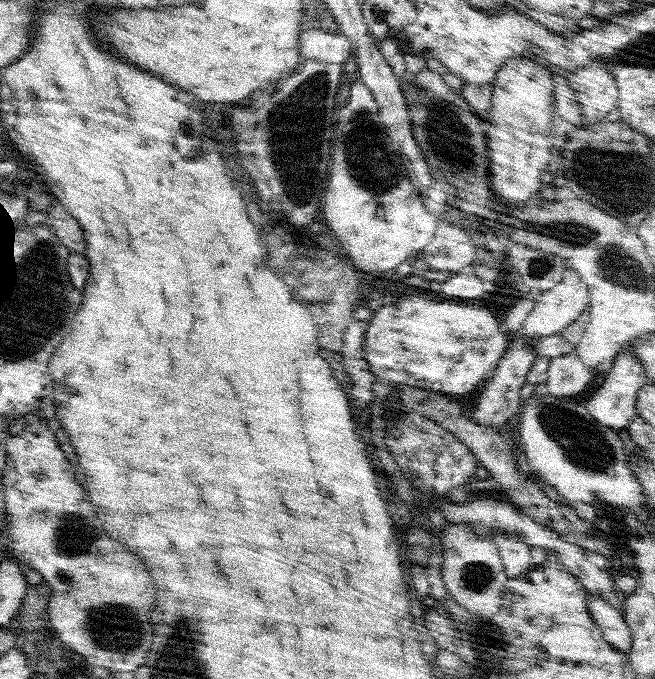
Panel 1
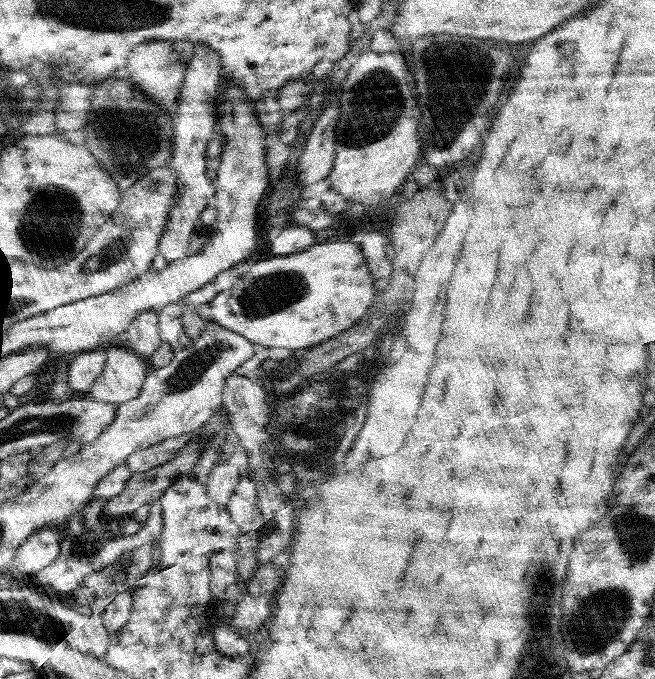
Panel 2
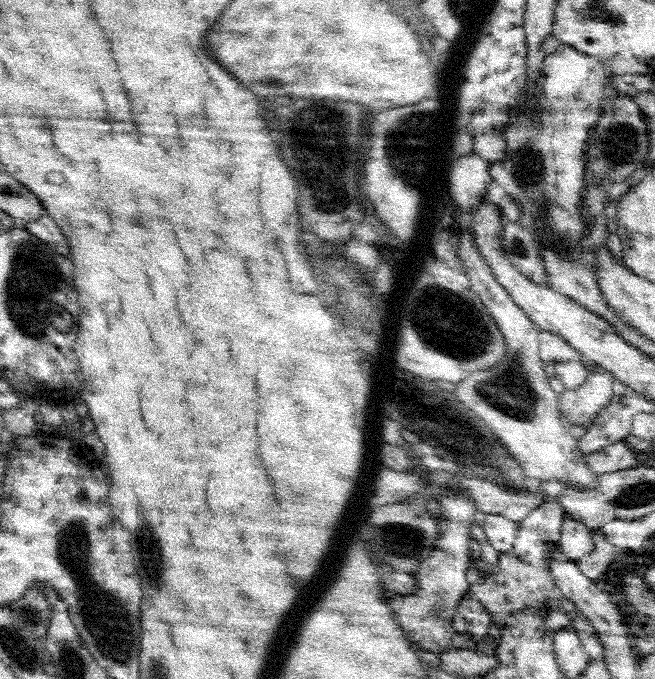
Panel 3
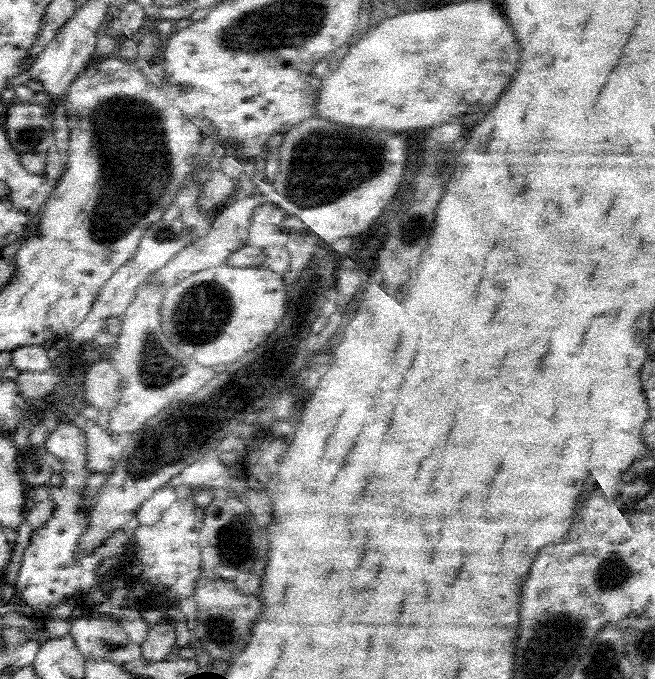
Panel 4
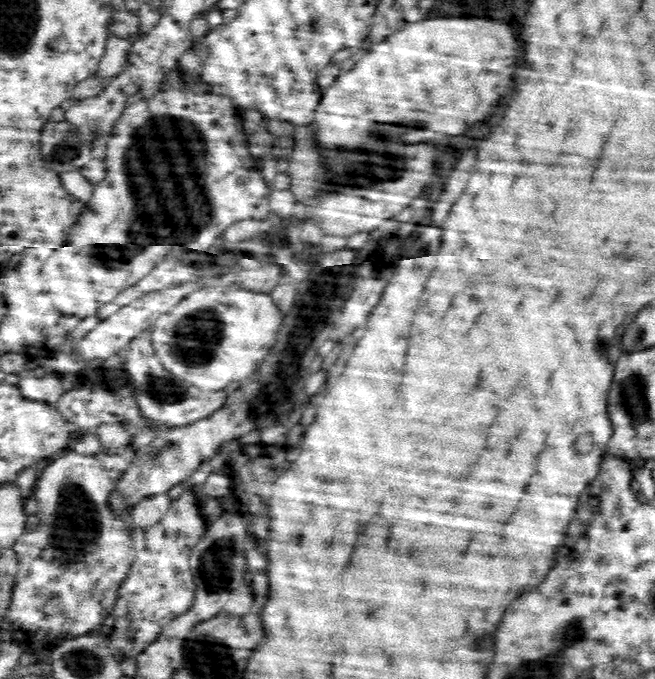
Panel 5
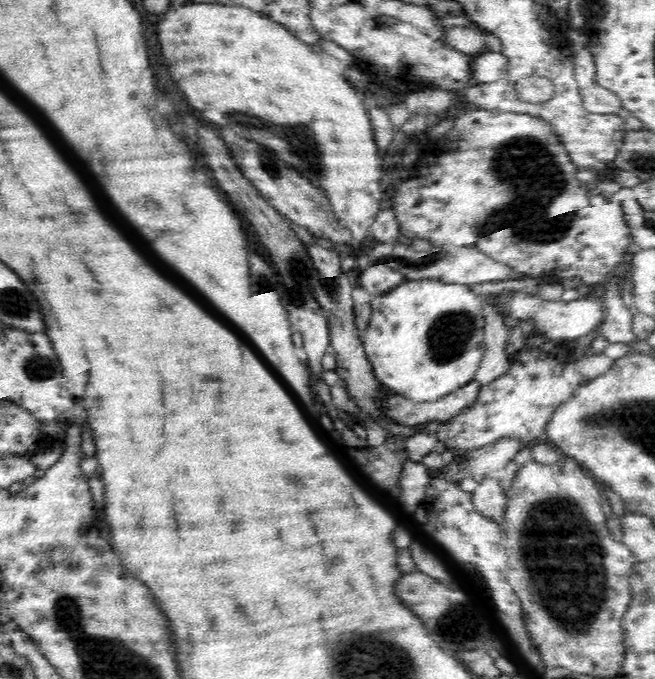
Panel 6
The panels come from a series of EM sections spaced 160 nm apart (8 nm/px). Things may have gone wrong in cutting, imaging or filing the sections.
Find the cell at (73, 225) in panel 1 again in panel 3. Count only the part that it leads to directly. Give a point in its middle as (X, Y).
(6, 193)

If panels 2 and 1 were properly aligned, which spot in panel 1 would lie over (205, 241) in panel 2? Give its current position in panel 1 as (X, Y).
(544, 269)

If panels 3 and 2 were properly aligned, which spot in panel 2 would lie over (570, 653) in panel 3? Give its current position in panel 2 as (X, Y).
(114, 633)

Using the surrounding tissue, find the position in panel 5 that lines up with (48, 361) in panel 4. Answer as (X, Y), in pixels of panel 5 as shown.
(46, 376)

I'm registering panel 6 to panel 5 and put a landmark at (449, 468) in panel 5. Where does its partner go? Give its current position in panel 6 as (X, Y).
(216, 434)

